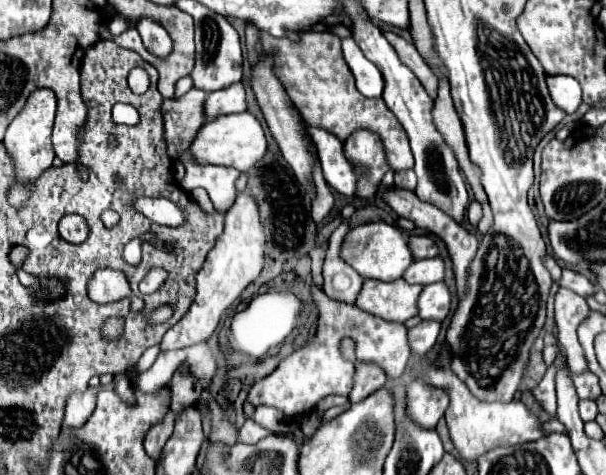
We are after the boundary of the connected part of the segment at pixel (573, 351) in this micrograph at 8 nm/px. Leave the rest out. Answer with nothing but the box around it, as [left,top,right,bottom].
[554,288,590,372]

